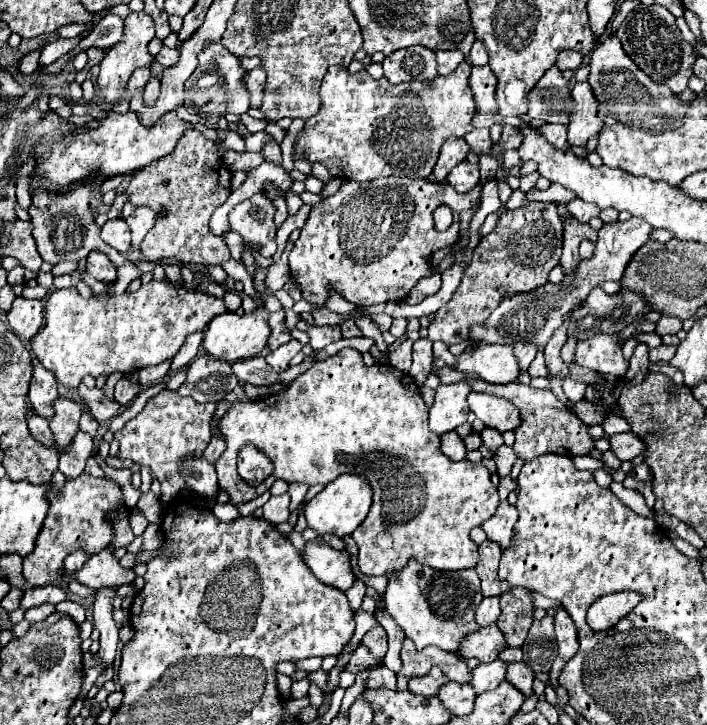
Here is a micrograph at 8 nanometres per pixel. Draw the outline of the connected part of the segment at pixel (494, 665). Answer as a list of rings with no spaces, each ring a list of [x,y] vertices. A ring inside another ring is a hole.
[[[494,660],[494,662],[488,662],[488,664],[478,664],[472,670],[472,682],[470,682],[470,686],[476,692],[494,690],[504,680],[506,668],[508,668],[508,662],[504,662],[504,660]]]

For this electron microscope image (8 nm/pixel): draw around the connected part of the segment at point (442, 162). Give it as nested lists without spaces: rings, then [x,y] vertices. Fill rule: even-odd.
[[[448,138],[446,142],[444,142],[444,146],[442,146],[442,150],[440,150],[440,158],[438,158],[438,162],[436,162],[436,168],[434,168],[434,174],[432,174],[432,178],[436,180],[436,182],[444,182],[446,180],[446,176],[448,176],[448,172],[456,166],[456,164],[460,164],[460,162],[464,162],[466,160],[466,154],[470,152],[470,148],[468,148],[468,144],[462,140],[462,138]]]

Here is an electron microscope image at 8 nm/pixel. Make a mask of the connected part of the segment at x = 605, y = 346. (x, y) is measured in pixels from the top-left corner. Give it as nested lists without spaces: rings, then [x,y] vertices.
[[[598,334],[588,340],[578,340],[574,362],[616,378],[624,378],[630,364],[622,354],[620,334]]]

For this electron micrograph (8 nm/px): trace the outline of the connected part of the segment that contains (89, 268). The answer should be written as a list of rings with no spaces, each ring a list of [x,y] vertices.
[[[90,252],[88,264],[86,264],[86,272],[90,276],[94,276],[98,282],[104,282],[104,284],[114,284],[116,278],[118,278],[114,264],[102,252]]]

